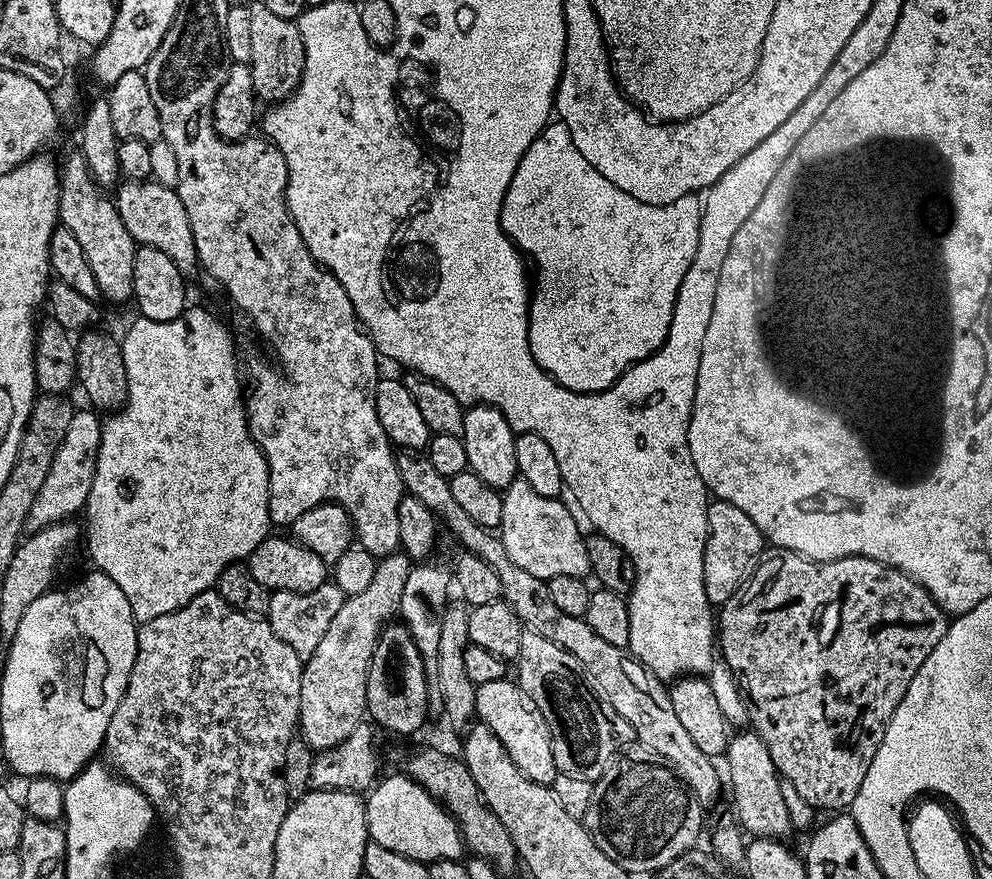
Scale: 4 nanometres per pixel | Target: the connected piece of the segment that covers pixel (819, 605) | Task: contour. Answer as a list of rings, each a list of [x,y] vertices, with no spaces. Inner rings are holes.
[[[785,548],[773,551],[773,553],[773,556],[765,555],[755,565],[754,571],[747,577],[740,591],[734,593],[719,609],[718,652],[722,661],[733,672],[748,707],[751,727],[756,735],[762,738],[762,742],[766,742],[770,750],[770,758],[774,758],[776,771],[787,781],[790,788],[790,783],[792,783],[793,790],[806,803],[813,804],[816,808],[848,810],[851,809],[854,798],[862,786],[866,770],[874,758],[874,750],[879,749],[884,727],[892,721],[892,715],[898,710],[922,662],[926,662],[934,646],[938,646],[938,642],[942,642],[942,638],[947,634],[950,620],[938,606],[938,602],[934,602],[932,595],[921,584],[914,582],[897,568],[891,568],[889,564],[874,562],[870,558],[861,556],[847,556],[837,560],[812,560],[809,556],[803,556]]]

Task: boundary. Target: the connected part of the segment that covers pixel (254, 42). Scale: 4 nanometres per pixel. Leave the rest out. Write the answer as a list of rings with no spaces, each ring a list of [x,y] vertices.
[[[258,2],[249,3],[247,9],[250,16],[250,58],[247,65],[252,70],[252,89],[255,90],[261,101],[279,102],[285,100],[296,91],[296,87],[300,85],[300,76],[304,72],[304,43],[300,25],[296,20],[278,18],[278,14],[266,10],[266,6],[262,6]]]

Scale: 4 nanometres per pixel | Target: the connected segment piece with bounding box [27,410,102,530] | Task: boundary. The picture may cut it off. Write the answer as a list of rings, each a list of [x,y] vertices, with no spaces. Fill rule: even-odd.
[[[77,411],[70,422],[70,430],[66,430],[66,438],[58,446],[54,454],[54,462],[46,480],[42,482],[42,490],[38,490],[38,498],[34,498],[34,506],[30,506],[27,527],[35,530],[45,528],[48,524],[56,524],[59,520],[75,517],[75,512],[88,503],[90,486],[96,473],[96,451],[100,445],[101,421],[96,421],[97,413]]]

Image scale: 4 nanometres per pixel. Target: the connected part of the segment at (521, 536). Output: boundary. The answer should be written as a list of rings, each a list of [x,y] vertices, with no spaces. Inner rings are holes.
[[[519,478],[509,488],[503,489],[502,495],[502,522],[498,535],[514,566],[522,566],[522,570],[545,582],[558,575],[584,578],[591,573],[590,558],[586,558],[584,545],[585,533],[580,532],[572,517],[573,509],[568,509],[563,499],[542,498],[542,494],[537,494]]]

